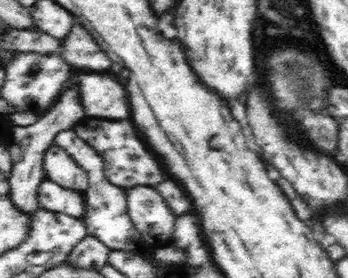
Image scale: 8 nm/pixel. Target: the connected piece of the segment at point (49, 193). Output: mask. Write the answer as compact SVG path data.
M47 178L40 182L38 188L38 206L51 212L68 214L82 219L85 212L85 199L76 189L65 189Z

